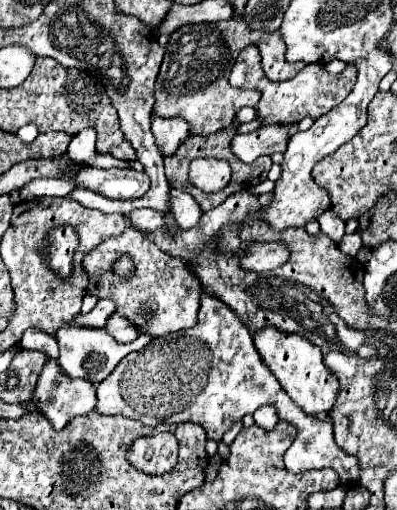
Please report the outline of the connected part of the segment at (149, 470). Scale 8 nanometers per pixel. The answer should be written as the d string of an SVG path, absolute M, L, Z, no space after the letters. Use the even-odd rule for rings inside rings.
M170 431L136 439L126 453L130 465L146 475L162 475L170 471L178 457L178 441Z

